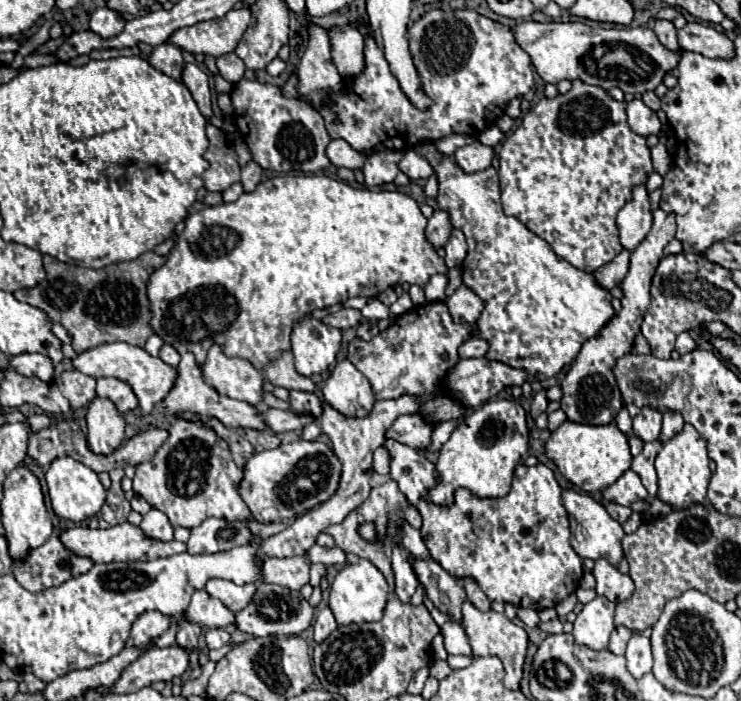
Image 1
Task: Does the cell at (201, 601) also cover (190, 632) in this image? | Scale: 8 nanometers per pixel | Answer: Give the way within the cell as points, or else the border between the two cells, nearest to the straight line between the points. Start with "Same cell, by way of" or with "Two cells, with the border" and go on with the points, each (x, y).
Two cells, with the border (182, 619), (189, 621), (190, 623), (197, 623), (198, 625), (201, 625), (204, 631)

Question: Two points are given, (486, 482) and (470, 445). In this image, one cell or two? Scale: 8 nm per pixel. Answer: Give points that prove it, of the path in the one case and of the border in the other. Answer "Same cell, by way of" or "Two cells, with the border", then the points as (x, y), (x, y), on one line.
Same cell, by way of (486, 477)

